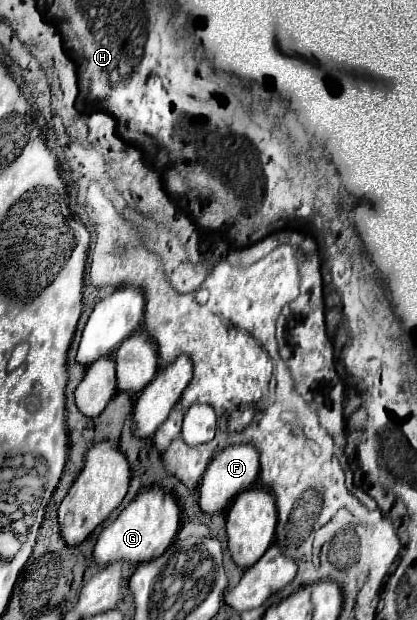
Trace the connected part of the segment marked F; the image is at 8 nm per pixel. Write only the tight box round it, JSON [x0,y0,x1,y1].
[199,443,259,513]

